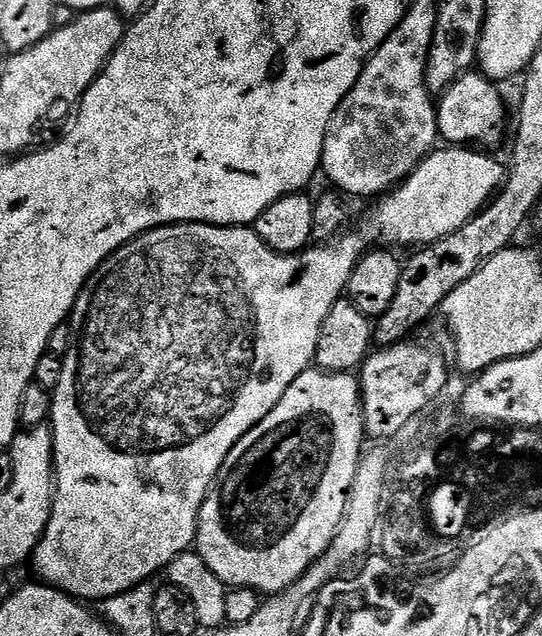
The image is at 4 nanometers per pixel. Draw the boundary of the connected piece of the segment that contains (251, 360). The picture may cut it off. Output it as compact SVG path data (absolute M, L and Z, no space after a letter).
M472 148L444 149L448 150L434 149L427 158L421 160L407 179L385 193L376 202L377 206L361 220L360 231L357 234L345 233L331 244L301 250L299 254L279 254L258 237L255 229L246 226L207 226L204 222L186 222L178 226L159 226L156 230L147 230L145 234L111 254L92 273L72 309L72 347L63 357L62 380L58 380L58 388L51 391L52 445L62 448L62 464L56 468L56 499L52 501L52 515L48 527L42 540L36 545L36 553L30 559L31 565L36 565L36 574L40 577L37 579L41 583L63 590L77 600L103 600L147 583L159 570L160 573L167 571L168 565L195 543L196 521L200 509L220 477L220 469L226 456L234 448L234 444L238 444L238 440L242 440L246 432L253 430L275 408L278 400L286 396L286 388L290 388L290 384L294 384L294 380L298 380L298 376L302 376L302 372L315 363L322 324L330 308L334 308L336 301L347 291L350 272L354 272L358 259L369 248L380 243L397 242L400 246L423 248L450 236L455 230L465 226L470 219L475 218L504 185L505 163L495 162L484 154L475 154L472 151L475 149Z

